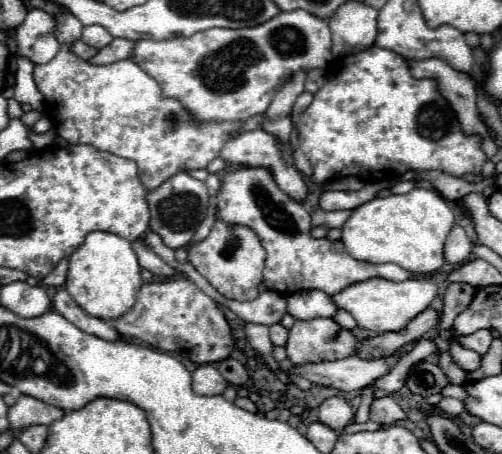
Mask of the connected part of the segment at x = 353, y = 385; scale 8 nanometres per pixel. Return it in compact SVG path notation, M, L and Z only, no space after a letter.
M352 355L338 361L290 365L290 373L302 375L316 385L334 387L338 391L356 391L380 379L384 373L388 373L396 365L396 361L398 361L396 357L366 361Z

